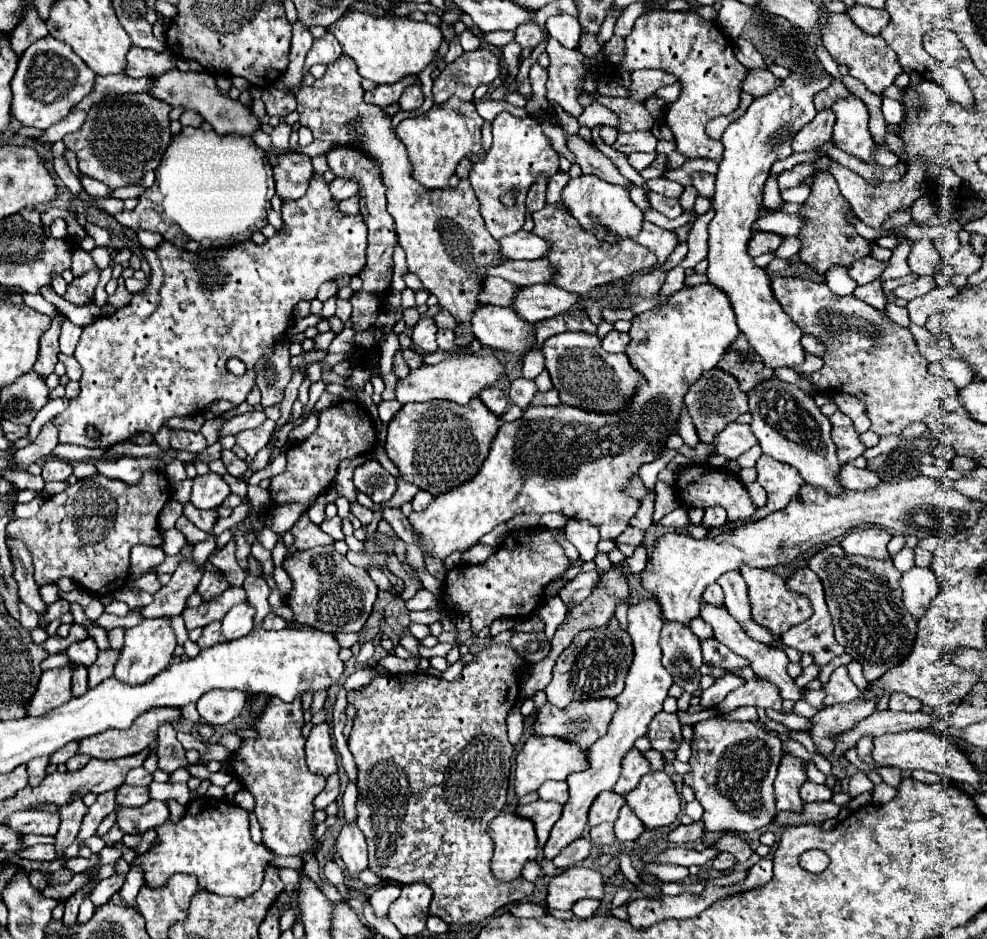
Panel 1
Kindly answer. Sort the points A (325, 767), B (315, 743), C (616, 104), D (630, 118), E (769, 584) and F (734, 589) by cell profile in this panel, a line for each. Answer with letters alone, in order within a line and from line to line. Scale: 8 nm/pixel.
A B
C D
E
F

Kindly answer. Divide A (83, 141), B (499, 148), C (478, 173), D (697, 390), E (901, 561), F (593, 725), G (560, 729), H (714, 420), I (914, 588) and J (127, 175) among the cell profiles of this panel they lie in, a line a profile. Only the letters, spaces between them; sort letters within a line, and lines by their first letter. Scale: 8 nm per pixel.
A J
B C
D H
E
F G
I

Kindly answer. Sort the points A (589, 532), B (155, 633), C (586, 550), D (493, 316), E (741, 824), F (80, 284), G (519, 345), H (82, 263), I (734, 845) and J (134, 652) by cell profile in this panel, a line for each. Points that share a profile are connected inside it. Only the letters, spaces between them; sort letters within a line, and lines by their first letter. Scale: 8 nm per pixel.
A C
B J
D G
E
F
H
I

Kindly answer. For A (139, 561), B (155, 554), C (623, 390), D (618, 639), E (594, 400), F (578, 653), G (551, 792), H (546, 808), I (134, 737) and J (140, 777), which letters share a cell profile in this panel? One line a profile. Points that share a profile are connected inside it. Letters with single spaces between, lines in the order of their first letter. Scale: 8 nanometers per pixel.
A B
C E
D F
G
H
I
J

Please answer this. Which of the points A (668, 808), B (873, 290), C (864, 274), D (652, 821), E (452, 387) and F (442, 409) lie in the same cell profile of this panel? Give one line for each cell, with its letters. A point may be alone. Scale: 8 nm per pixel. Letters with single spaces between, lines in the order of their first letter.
A D
B
C
E
F

